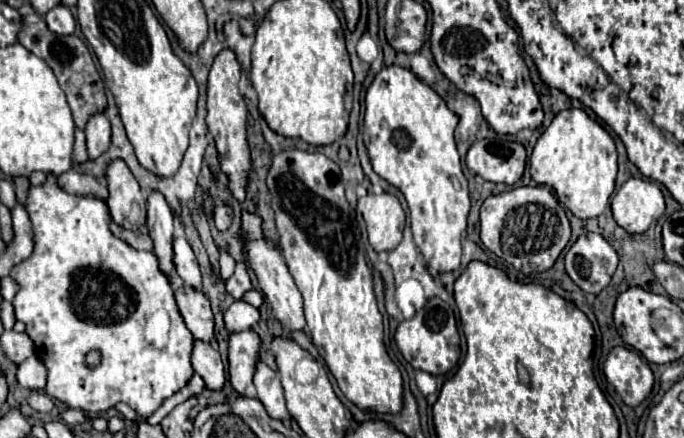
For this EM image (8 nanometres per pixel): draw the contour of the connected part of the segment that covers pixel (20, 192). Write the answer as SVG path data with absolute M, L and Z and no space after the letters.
M15 176L13 178L13 184L15 184L15 194L17 194L17 202L21 206L25 206L25 200L27 200L27 190L29 190L29 180L23 178L23 176Z

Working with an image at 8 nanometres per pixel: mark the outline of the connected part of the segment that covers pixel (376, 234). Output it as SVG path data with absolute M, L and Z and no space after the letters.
M367 194L359 198L359 210L367 226L369 244L375 252L389 252L401 242L405 212L393 194Z

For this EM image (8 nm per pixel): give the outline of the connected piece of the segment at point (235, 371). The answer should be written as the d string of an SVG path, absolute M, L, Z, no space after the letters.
M253 330L229 336L229 384L237 394L245 394L245 388L251 384L257 360L259 360L259 336Z

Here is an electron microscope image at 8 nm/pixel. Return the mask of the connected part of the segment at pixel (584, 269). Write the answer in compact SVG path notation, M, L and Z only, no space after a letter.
M595 232L583 234L565 254L565 270L583 292L601 292L617 268L617 252Z

